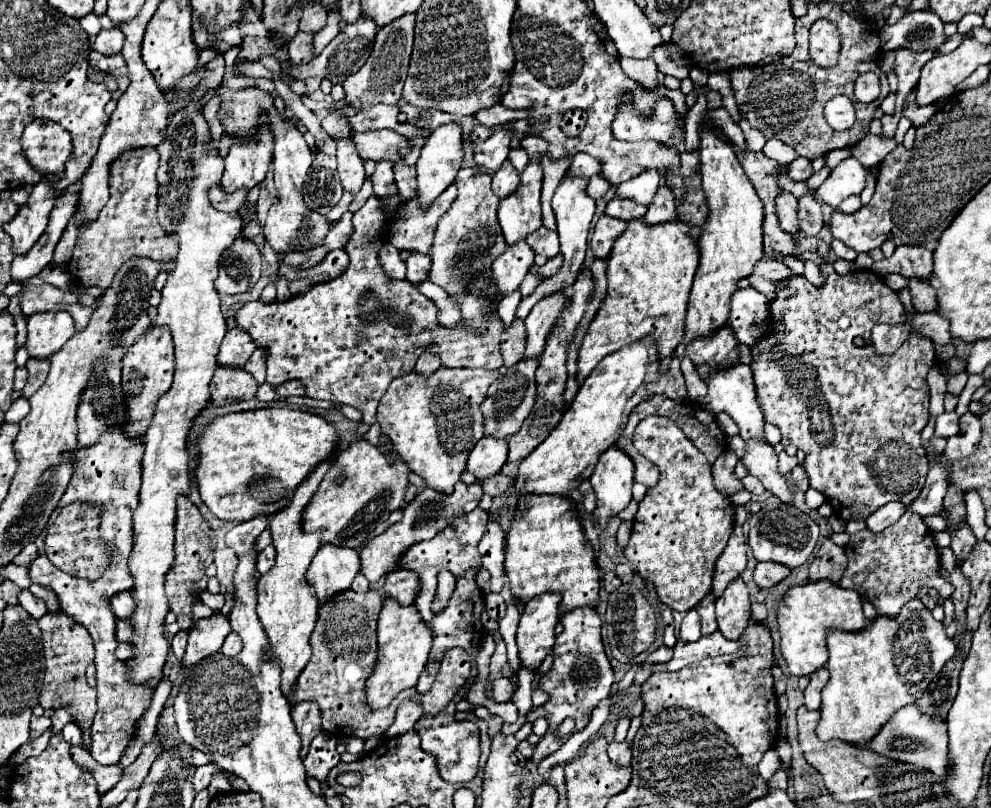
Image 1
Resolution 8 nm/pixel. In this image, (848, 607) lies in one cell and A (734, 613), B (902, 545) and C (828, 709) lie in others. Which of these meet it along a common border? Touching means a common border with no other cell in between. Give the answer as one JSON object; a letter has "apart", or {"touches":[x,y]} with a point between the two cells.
{"A":"apart","B":{"touches":[850,588]},"C":{"touches":[841,630]}}

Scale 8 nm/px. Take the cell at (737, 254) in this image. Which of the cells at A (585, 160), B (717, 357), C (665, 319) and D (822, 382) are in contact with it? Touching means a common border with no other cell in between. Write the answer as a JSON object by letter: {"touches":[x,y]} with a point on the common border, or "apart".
{"A":"apart","B":{"touches":[701,335]},"C":{"touches":[688,297]},"D":"apart"}

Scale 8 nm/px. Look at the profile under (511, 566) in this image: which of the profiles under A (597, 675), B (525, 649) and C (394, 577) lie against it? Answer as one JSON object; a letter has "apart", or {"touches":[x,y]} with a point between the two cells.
{"A":{"touches":[578,608]},"B":{"touches":[545,593]},"C":"apart"}

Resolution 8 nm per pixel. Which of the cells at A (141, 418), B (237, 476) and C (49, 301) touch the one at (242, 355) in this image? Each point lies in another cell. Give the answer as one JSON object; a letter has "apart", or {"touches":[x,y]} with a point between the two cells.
{"A":"apart","B":"apart","C":"apart"}

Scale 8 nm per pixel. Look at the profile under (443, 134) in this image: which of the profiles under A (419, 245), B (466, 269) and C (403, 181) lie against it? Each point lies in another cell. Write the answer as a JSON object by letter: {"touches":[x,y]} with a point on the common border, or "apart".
{"A":{"touches":[431,203]},"B":{"touches":[456,174]},"C":{"touches":[415,168]}}

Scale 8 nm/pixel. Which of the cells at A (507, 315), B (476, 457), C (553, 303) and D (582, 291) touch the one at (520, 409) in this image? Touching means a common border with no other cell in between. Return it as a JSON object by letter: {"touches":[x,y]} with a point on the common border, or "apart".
{"A":"apart","B":{"touches":[495,437]},"C":{"touches":[530,359]},"D":{"touches":[533,403]}}

